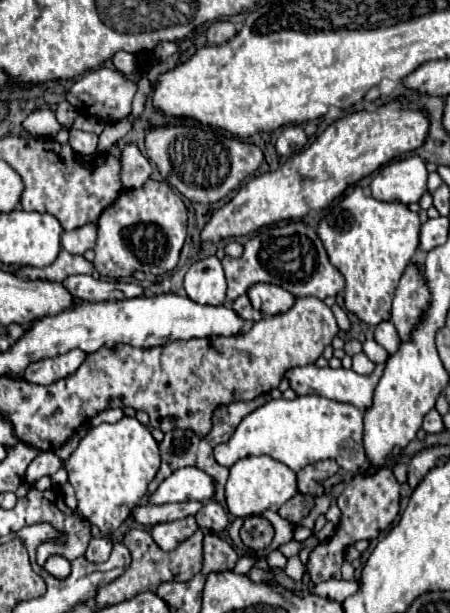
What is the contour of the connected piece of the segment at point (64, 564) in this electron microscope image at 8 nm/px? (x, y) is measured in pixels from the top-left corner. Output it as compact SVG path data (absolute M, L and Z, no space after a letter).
M50 556L50 560L46 560L44 564L44 570L48 570L54 578L64 578L70 574L70 562L62 556Z

